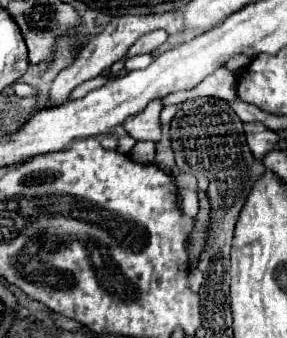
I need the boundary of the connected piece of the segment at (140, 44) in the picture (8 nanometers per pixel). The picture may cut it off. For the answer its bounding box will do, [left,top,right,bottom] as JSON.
[128,31,168,57]

